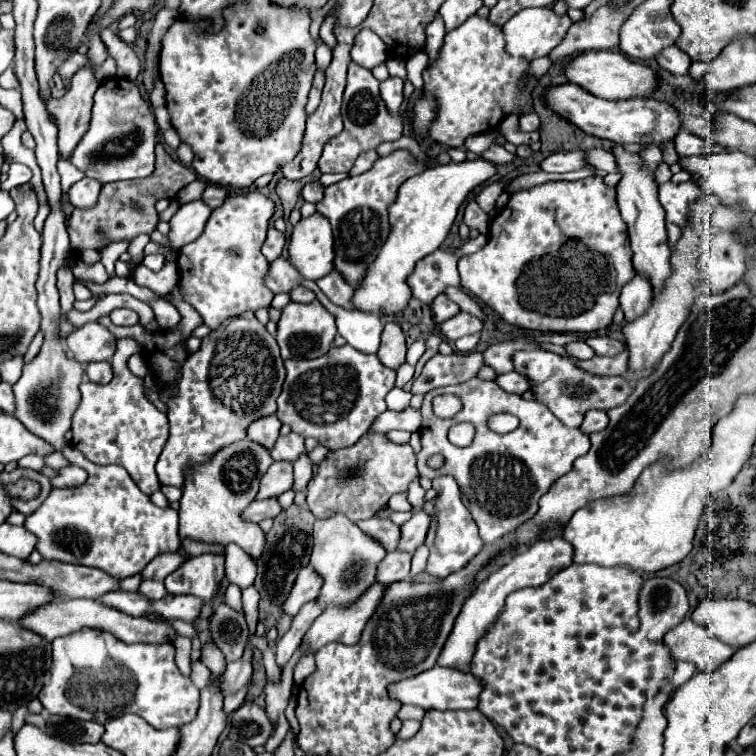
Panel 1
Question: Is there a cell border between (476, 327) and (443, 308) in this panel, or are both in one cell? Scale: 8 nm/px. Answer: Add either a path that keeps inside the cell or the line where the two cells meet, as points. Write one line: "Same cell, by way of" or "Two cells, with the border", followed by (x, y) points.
Two cells, with the border (440, 326), (442, 323), (444, 323), (444, 321), (448, 321), (448, 319), (455, 317), (461, 310)

